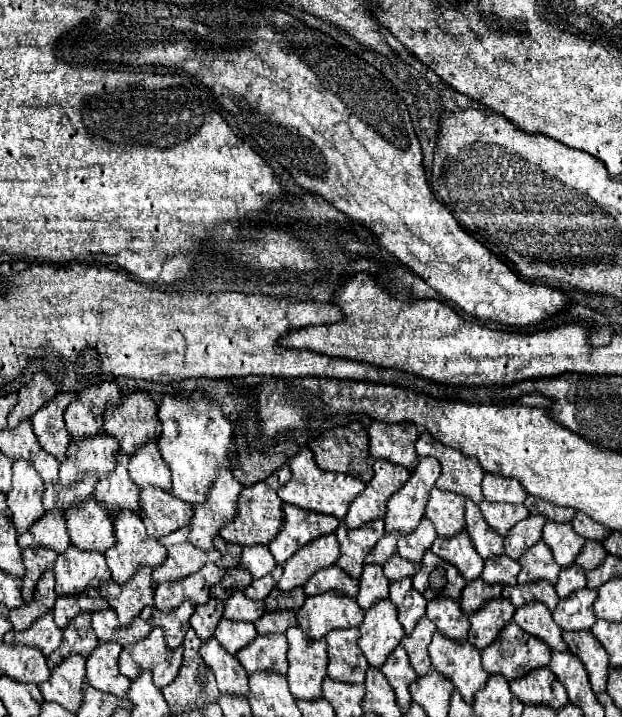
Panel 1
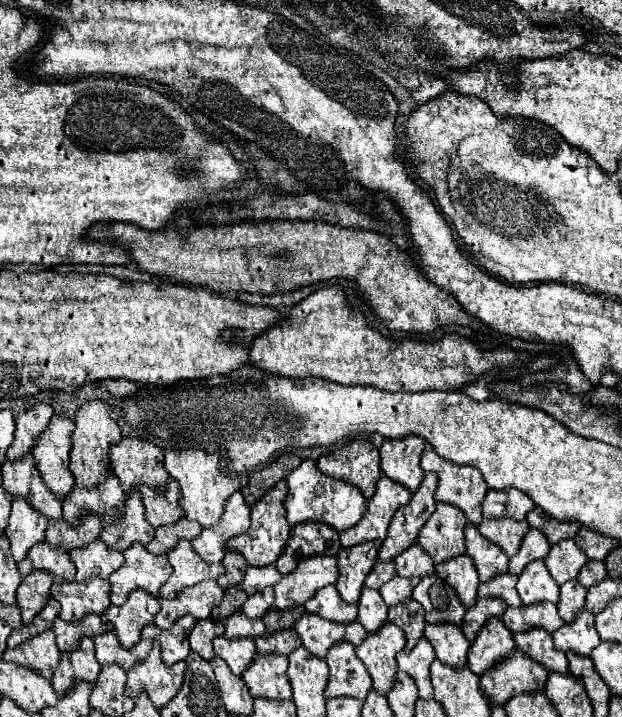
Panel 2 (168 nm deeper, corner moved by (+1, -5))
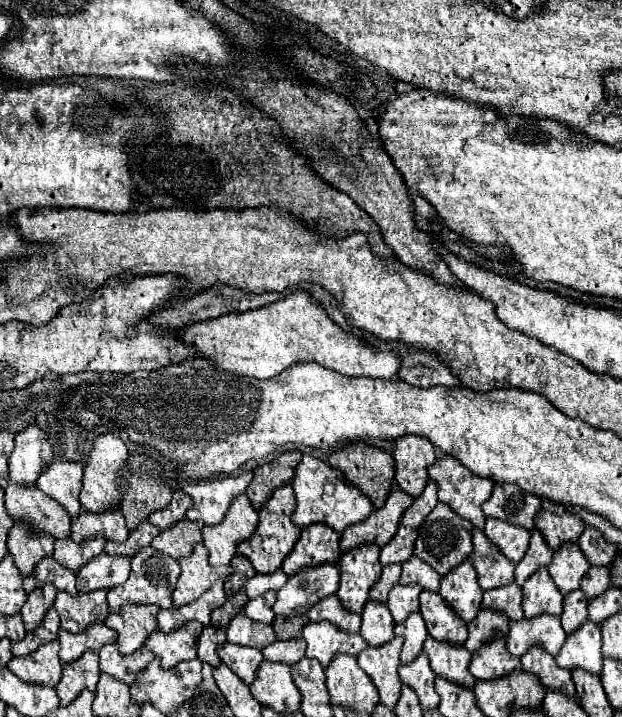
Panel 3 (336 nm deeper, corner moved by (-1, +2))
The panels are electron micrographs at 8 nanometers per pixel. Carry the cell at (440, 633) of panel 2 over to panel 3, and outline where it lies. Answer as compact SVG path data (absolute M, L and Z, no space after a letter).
M427 637L423 651L427 653L431 669L437 677L473 689L475 677L469 673L471 653L467 653L465 647L447 647L447 643L435 643L435 639Z

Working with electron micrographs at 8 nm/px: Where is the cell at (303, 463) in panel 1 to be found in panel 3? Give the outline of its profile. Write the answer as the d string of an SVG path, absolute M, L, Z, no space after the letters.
M305 455L295 471L295 481L291 485L295 487L297 497L297 509L293 513L293 523L299 527L307 527L311 523L325 523L333 527L337 533L343 533L349 525L355 525L363 519L367 519L373 511L373 503L351 483L347 483L345 475L331 467L329 463L315 459L311 455Z

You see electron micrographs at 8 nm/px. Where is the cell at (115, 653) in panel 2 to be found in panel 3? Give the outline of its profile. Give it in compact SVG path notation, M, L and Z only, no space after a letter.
M115 643L111 645L103 645L99 649L99 667L103 673L123 681L125 685L131 685L135 681L135 675L139 671L145 671L147 665L153 661L155 657L151 655L151 651L147 651L147 647L141 647L139 651L131 653L131 655L119 655Z

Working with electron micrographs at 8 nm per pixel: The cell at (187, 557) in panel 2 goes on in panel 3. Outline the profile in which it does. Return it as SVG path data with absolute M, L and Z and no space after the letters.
M197 543L193 553L185 559L179 559L181 575L177 581L177 587L173 591L173 603L175 607L189 605L195 599L199 599L205 591L211 589L215 581L225 581L231 575L231 567L211 567L207 561L207 549L203 543Z

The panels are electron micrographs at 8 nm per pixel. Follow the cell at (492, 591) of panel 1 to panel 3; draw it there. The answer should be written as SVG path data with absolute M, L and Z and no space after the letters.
M479 611L479 615L473 619L469 627L469 637L465 641L465 649L467 651L477 651L481 645L485 645L487 641L493 639L493 635L499 631L503 635L507 635L509 631L509 619L503 613L495 613L495 611Z

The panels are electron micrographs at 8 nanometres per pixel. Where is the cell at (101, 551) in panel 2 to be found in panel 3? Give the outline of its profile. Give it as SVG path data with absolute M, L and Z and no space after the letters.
M101 553L77 573L77 591L89 593L95 589L113 589L127 581L129 573L129 557L111 557Z

